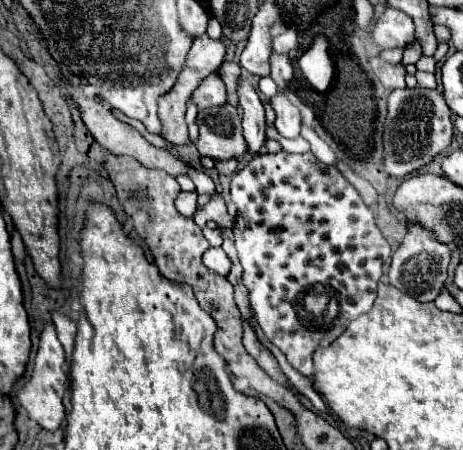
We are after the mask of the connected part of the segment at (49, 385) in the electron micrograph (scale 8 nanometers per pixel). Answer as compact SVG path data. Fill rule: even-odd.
M44 323L44 329L40 333L40 347L38 347L38 355L34 359L34 371L32 377L28 379L28 383L16 393L16 399L20 403L20 407L26 409L28 417L32 421L36 421L40 427L48 429L48 431L56 431L64 419L64 405L62 405L62 395L64 395L64 349L62 343L56 337L56 329L52 323Z

